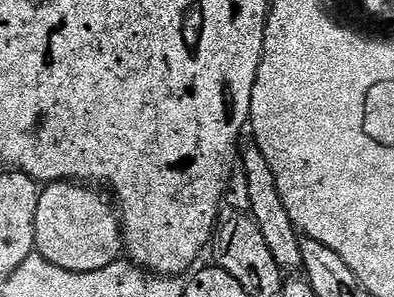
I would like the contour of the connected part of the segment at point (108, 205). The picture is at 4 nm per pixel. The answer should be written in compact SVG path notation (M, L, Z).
M75 182L48 183L39 193L39 208L35 214L36 253L76 274L107 268L123 254L121 219L114 203L89 188Z

